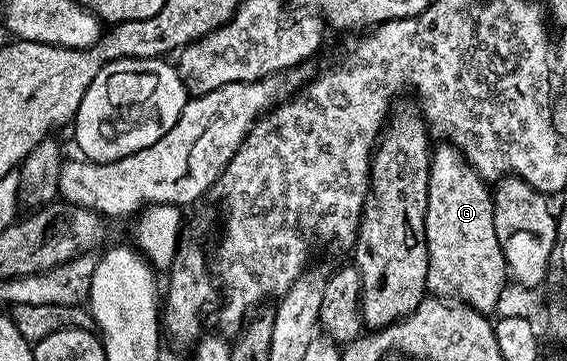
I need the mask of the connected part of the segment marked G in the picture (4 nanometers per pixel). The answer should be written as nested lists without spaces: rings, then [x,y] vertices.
[[[448,142],[438,143],[432,149],[425,241],[429,255],[426,289],[441,298],[456,298],[477,312],[492,313],[492,308],[500,302],[501,295],[505,292],[505,280],[507,281],[505,255],[499,246],[499,234],[495,234],[493,192],[490,185],[466,162],[462,152]]]

